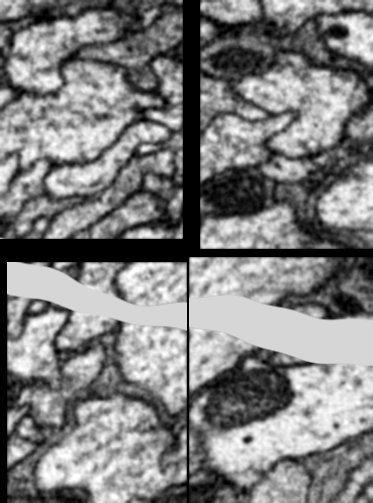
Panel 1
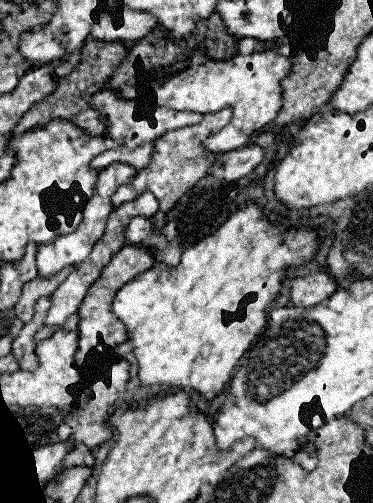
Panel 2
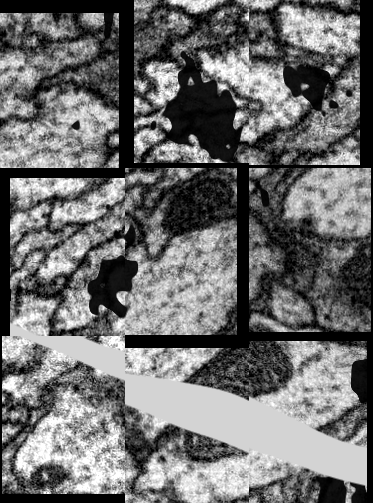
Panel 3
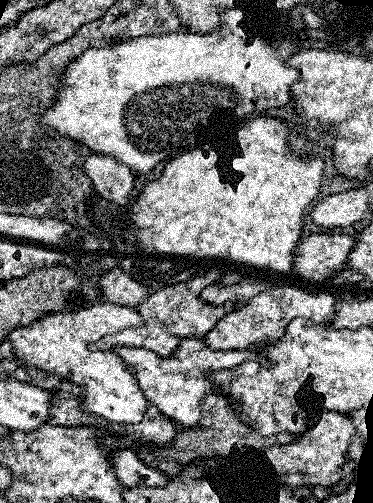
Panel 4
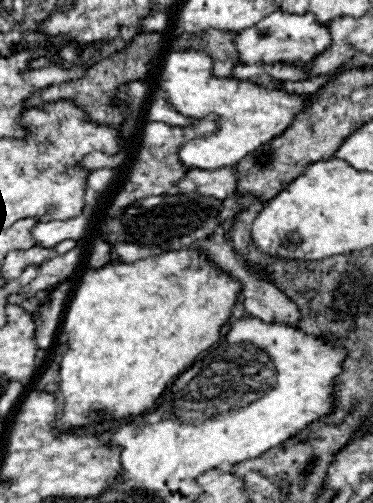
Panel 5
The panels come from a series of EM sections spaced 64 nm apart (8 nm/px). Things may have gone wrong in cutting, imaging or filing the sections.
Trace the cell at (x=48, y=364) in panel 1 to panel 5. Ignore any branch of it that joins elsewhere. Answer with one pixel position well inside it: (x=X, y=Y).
(x=9, y=351)

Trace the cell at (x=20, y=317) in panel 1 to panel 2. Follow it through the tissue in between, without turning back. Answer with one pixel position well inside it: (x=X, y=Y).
(x=26, y=345)

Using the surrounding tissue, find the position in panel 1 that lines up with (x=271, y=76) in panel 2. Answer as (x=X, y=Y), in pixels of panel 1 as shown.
(x=338, y=102)

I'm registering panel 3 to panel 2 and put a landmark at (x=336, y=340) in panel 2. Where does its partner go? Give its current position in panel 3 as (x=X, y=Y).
(x=297, y=375)

